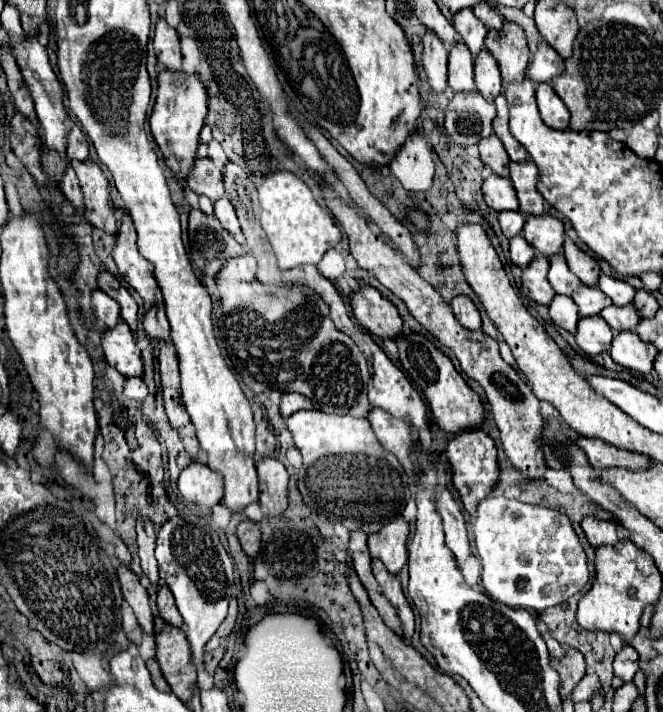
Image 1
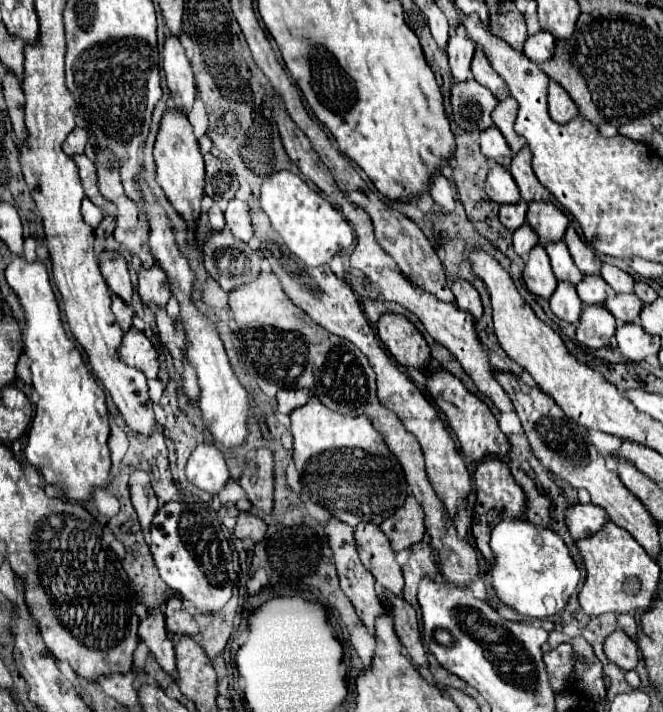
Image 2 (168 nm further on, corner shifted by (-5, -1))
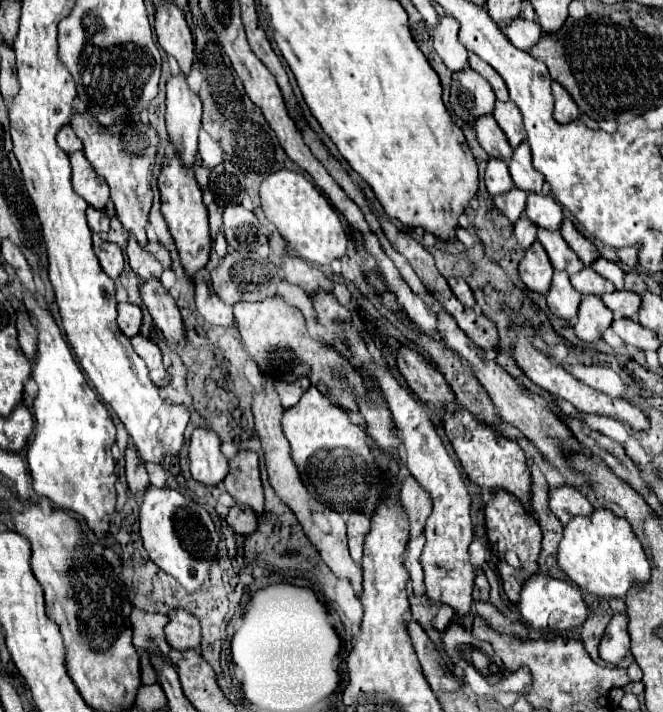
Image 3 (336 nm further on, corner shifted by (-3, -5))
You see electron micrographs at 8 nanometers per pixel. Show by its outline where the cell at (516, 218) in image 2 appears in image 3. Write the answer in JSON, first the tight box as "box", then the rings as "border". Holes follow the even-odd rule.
{"box":[494,188,528,222],"border":[[[512,188],[508,194],[496,196],[494,202],[496,202],[498,210],[504,212],[504,214],[510,218],[510,222],[516,222],[516,220],[522,216],[524,208],[526,208],[526,196],[528,196],[528,194],[524,194],[522,190]]]}

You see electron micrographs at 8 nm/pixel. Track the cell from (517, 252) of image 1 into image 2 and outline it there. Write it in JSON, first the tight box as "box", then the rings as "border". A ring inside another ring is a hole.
{"box":[514,226,538,258],"border":[[[520,226],[514,232],[514,250],[520,258],[528,258],[528,252],[538,244],[538,236],[534,234],[534,230],[530,230],[530,226]]]}

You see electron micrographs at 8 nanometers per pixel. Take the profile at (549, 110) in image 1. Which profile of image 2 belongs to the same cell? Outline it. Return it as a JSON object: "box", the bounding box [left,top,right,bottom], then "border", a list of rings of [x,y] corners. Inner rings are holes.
{"box":[548,80,578,124],"border":[[[550,80],[548,86],[548,110],[550,110],[550,118],[558,124],[566,124],[578,116],[578,108],[574,100],[554,80]]]}

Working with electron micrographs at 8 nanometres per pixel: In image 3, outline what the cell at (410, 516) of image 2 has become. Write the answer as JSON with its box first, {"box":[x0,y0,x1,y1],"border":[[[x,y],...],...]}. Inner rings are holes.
{"box":[400,474,432,538],"border":[[[408,474],[400,486],[400,502],[410,518],[410,538],[416,538],[424,532],[426,518],[432,512],[432,500],[428,498],[428,492],[416,482],[416,478]]]}

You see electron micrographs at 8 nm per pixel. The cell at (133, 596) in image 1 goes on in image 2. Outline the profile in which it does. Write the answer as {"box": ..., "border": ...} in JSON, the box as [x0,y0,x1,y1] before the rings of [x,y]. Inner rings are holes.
{"box":[138,608,176,678],"border":[[[158,608],[150,610],[144,620],[140,620],[140,630],[138,630],[140,640],[150,648],[150,652],[156,656],[158,664],[176,678],[176,668],[174,668],[174,646],[166,634],[166,624],[164,616]]]}

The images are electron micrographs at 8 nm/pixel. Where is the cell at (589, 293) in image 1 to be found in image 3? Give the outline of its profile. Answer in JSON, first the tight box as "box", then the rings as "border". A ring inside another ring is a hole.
{"box":[570,268,616,296],"border":[[[584,268],[580,270],[580,274],[572,274],[570,276],[572,286],[582,294],[596,294],[602,296],[604,292],[614,292],[616,288],[612,286],[612,282],[608,282],[606,278],[602,278],[600,274],[596,274],[592,268]]]}

